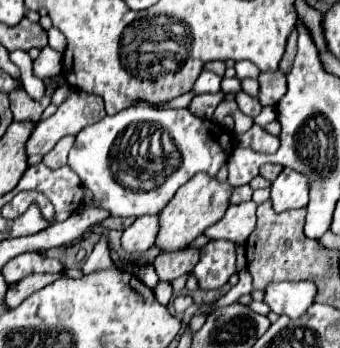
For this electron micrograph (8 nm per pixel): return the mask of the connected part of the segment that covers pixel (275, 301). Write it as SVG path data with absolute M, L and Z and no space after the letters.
M276 282L264 288L264 302L276 314L300 318L316 296L312 282Z

